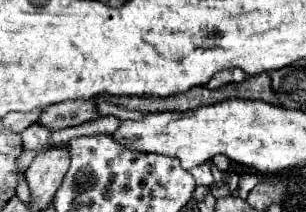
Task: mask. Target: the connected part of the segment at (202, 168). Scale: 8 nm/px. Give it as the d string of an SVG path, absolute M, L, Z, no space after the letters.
M204 163L204 165L198 165L196 169L190 169L196 185L212 185L214 183L214 177L210 173L210 163Z

